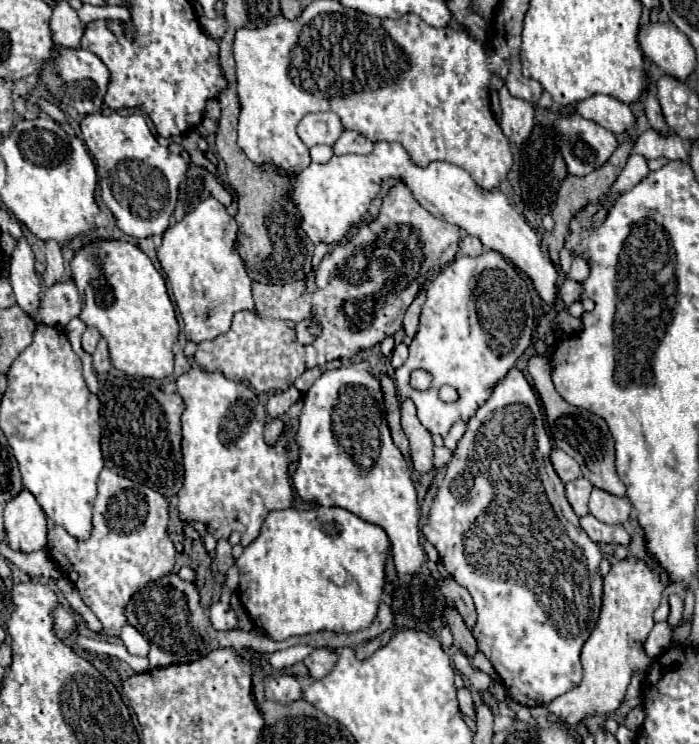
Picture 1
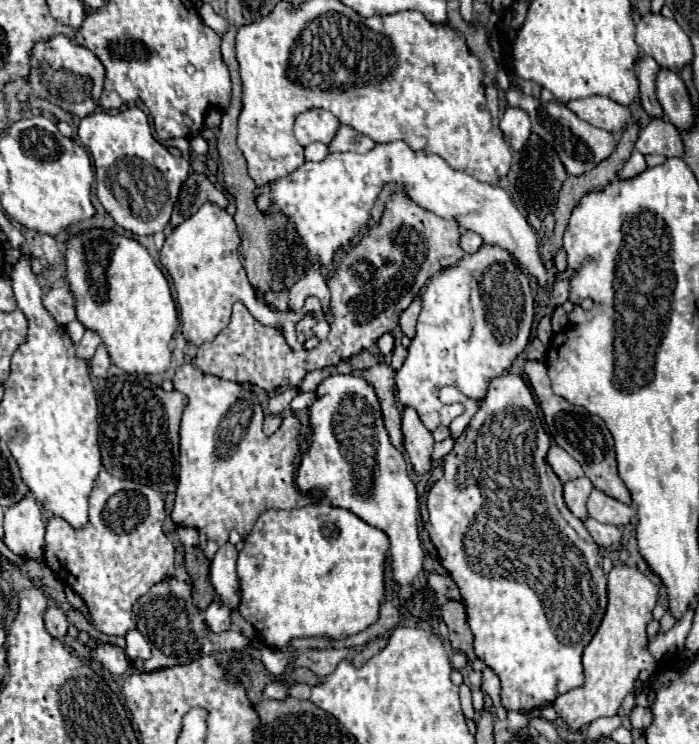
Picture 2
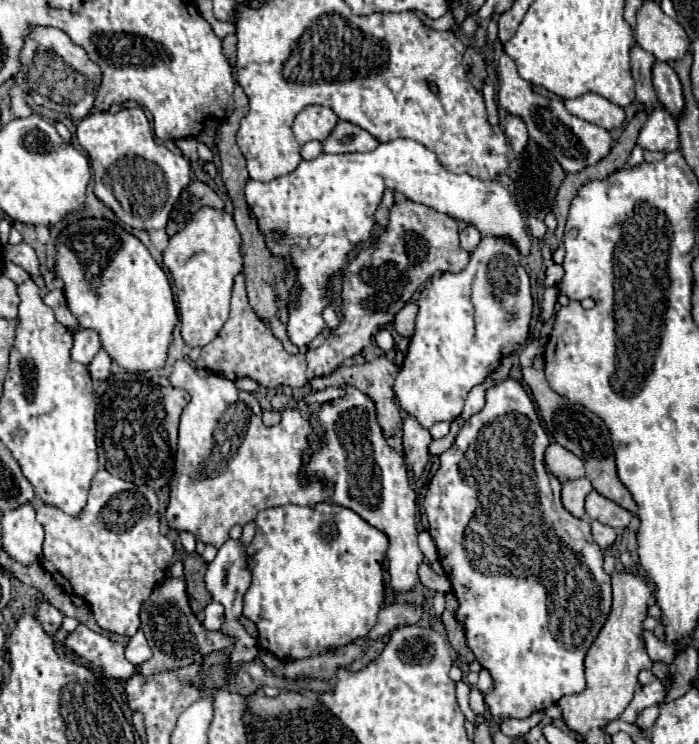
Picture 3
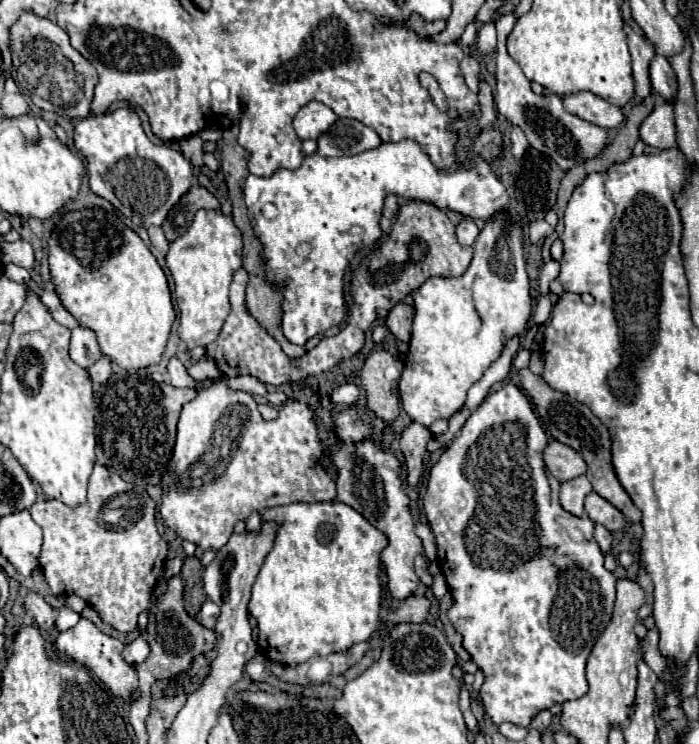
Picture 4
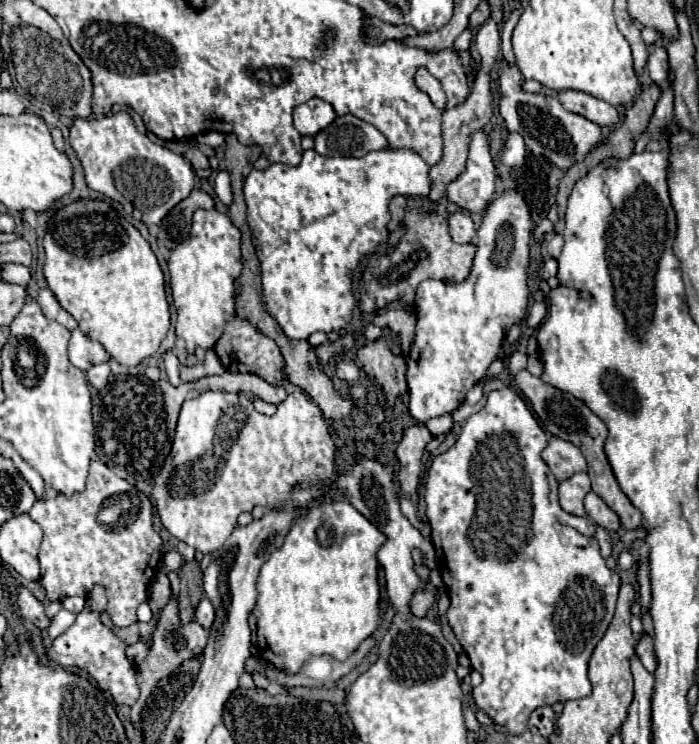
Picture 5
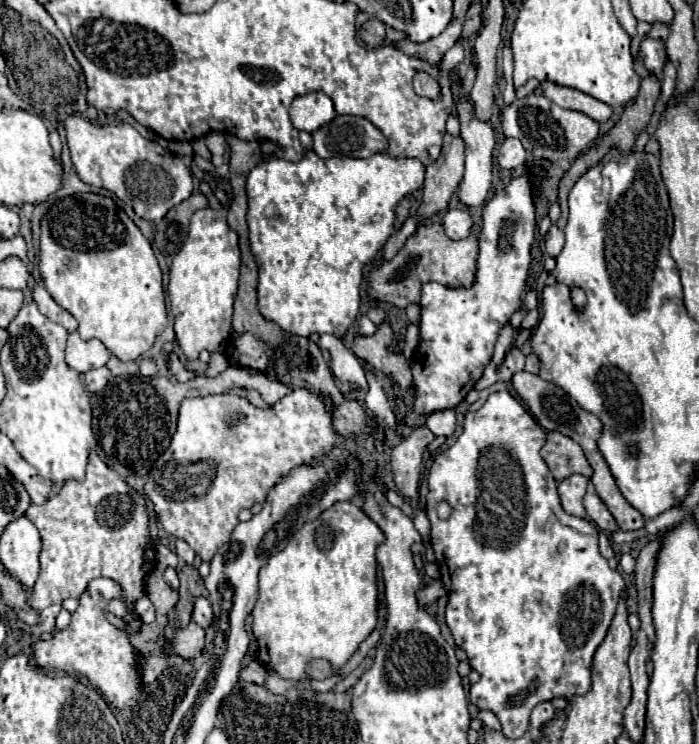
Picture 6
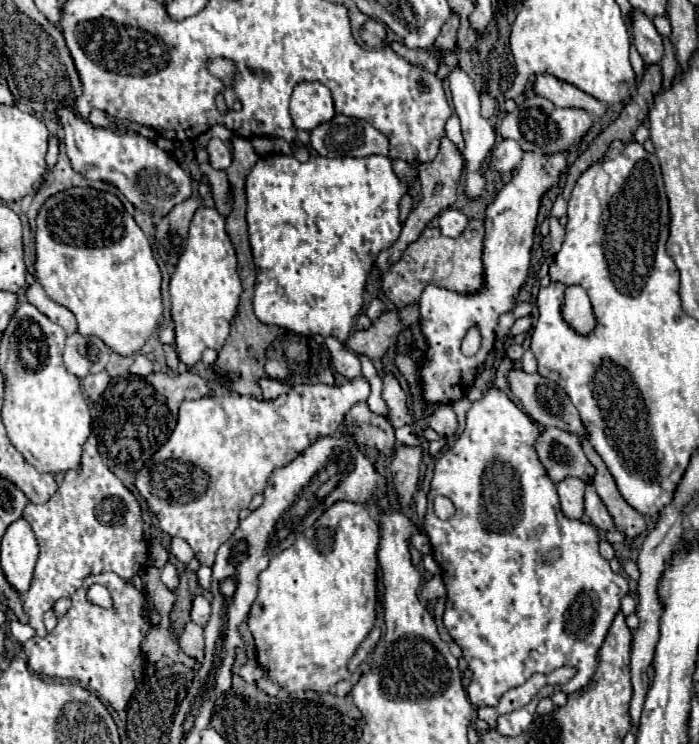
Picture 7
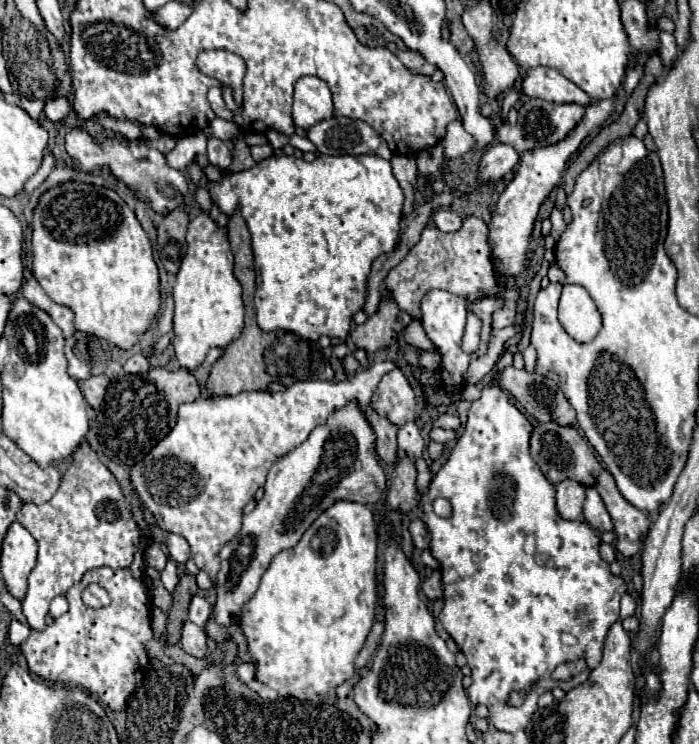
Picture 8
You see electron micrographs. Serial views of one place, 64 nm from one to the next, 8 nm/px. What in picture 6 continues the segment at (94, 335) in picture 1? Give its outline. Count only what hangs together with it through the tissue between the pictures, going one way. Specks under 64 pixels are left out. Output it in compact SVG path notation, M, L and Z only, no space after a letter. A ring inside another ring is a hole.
M72 332L68 336L68 346L66 346L66 364L80 372L80 374L86 374L88 370L94 370L94 368L102 368L106 366L110 358L110 352L108 348L92 338L92 340L82 340L78 332Z

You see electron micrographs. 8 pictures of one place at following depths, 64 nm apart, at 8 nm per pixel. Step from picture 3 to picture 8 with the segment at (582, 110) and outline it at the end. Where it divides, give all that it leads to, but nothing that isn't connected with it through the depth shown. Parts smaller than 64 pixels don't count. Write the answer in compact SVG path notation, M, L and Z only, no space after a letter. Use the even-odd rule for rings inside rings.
M536 66L528 70L520 82L520 90L530 98L540 98L556 104L574 102L588 106L592 102L592 98L584 90L580 90L576 84L564 78L558 70L546 66Z

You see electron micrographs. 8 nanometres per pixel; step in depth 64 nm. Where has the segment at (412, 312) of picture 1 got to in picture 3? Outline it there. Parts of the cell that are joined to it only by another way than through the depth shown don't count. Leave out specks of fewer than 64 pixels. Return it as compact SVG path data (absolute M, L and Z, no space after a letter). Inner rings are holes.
M408 302L396 316L394 316L394 330L404 336L410 338L414 332L414 318L416 318L416 302Z

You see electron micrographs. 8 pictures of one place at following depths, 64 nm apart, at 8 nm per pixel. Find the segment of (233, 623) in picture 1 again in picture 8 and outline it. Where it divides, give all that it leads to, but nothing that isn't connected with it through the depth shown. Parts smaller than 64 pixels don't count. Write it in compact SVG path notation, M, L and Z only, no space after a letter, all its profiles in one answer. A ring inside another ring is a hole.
M196 594L190 602L190 616L188 616L196 626L204 626L210 618L210 606L208 602L204 600L204 596Z

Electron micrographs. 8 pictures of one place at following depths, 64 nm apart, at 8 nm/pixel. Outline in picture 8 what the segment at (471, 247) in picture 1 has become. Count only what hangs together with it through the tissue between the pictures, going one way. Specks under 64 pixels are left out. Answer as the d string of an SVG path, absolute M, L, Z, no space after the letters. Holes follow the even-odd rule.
M436 210L432 214L432 220L434 220L436 228L442 232L454 232L462 224L462 218L452 210Z

